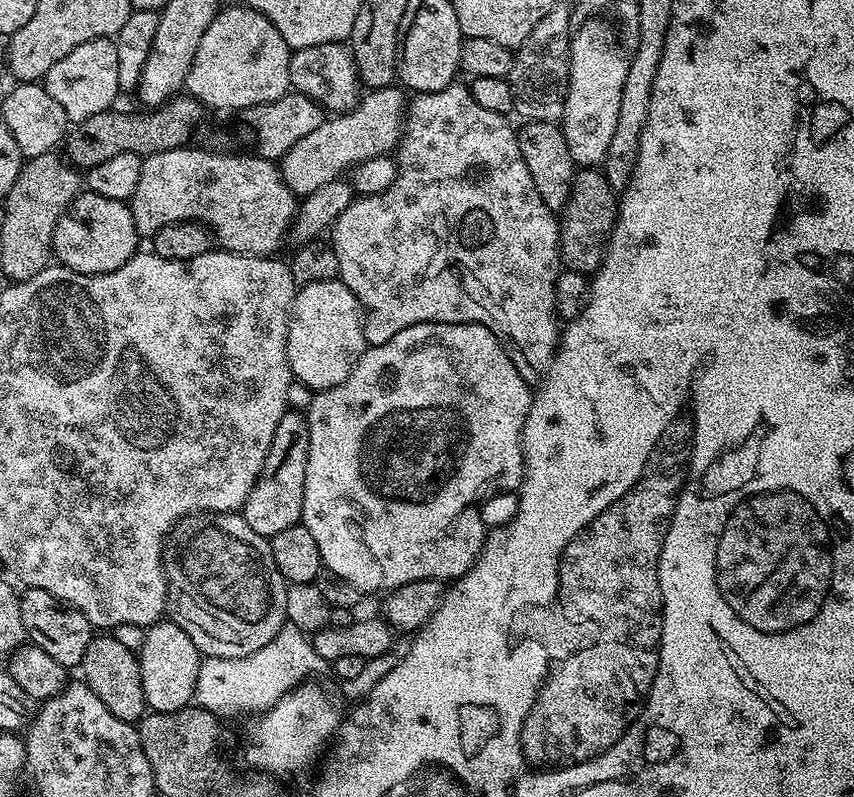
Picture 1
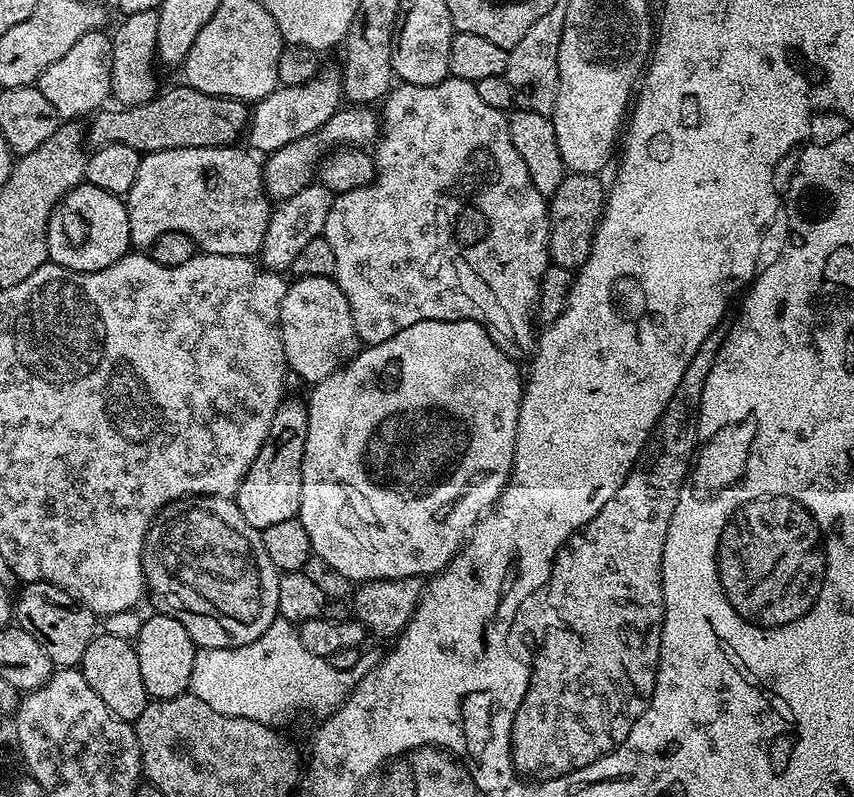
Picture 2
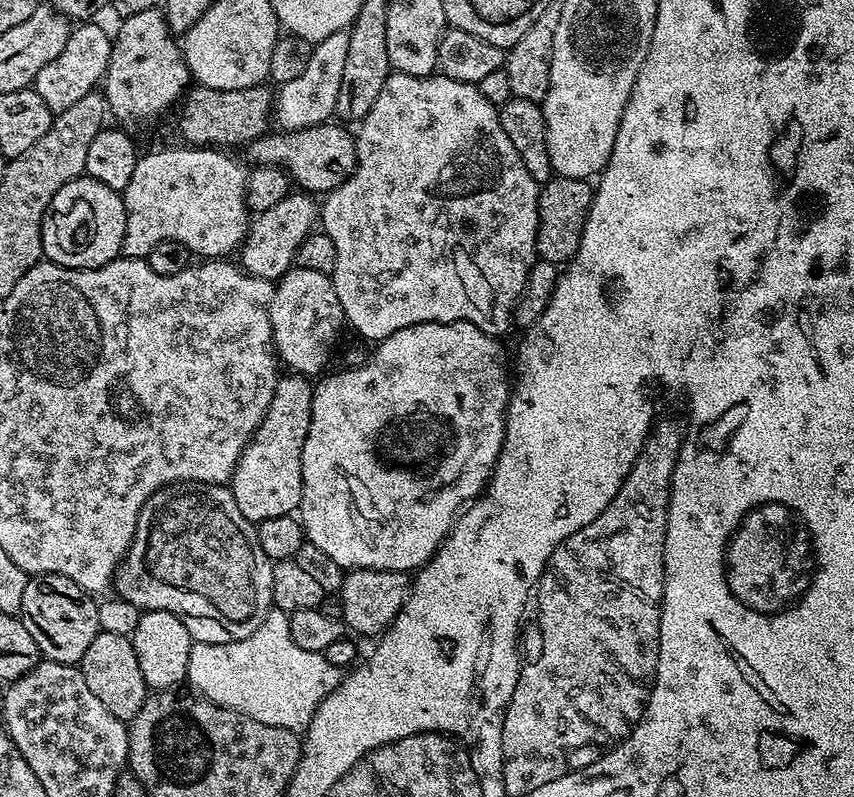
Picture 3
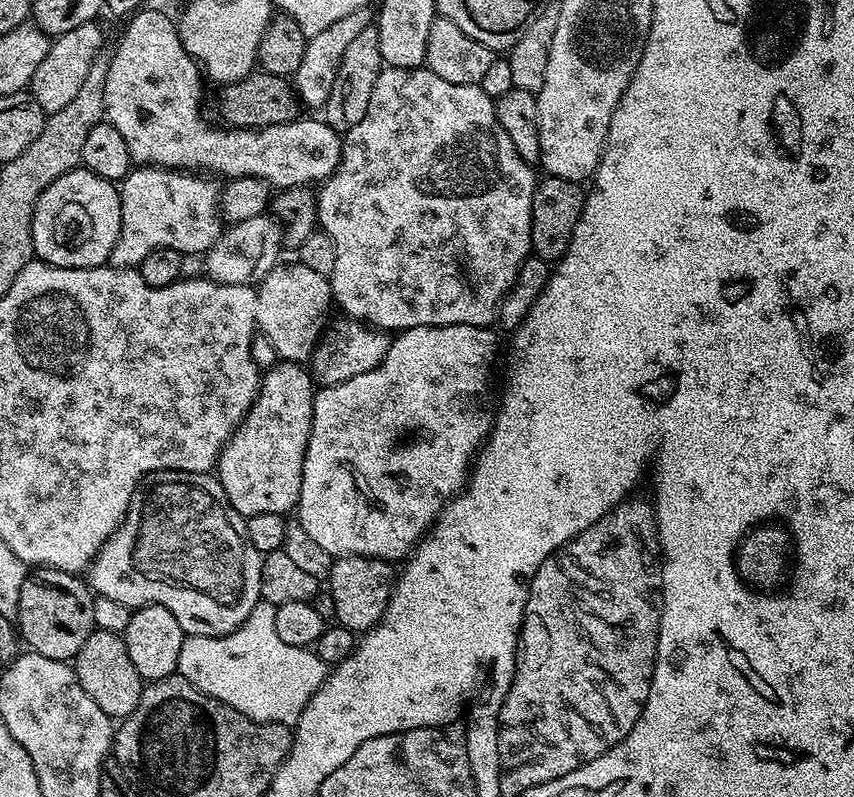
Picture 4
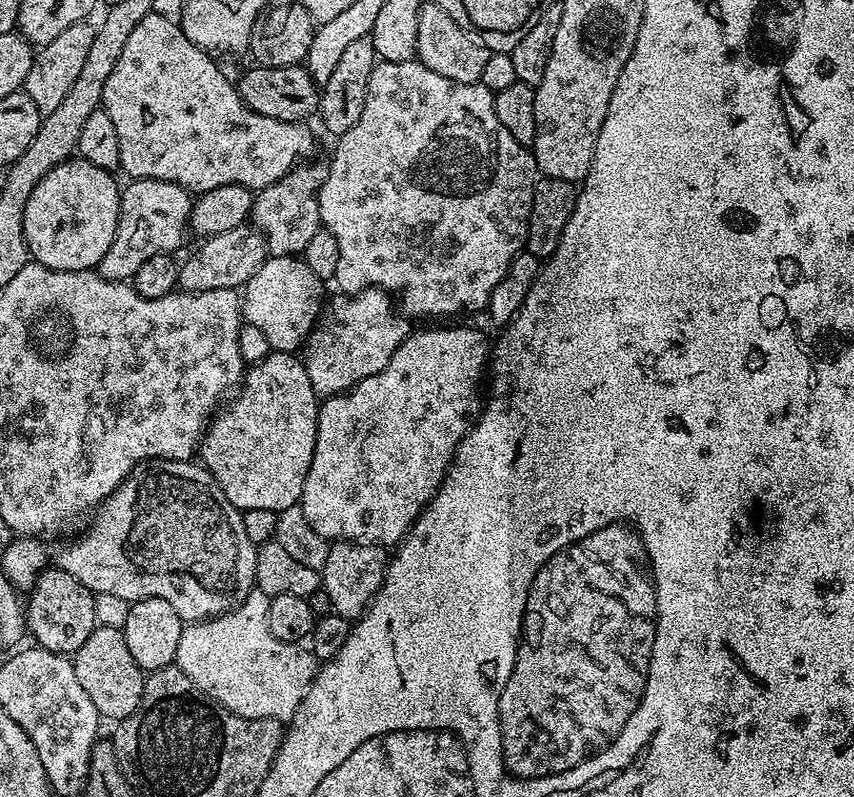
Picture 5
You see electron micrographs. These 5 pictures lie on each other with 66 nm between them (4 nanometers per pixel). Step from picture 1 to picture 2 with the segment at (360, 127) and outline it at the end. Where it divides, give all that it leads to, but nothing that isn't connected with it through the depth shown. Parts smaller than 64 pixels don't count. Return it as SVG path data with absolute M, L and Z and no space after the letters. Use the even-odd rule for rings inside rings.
M344 106L339 112L332 115L330 122L326 122L326 126L319 128L314 134L306 134L306 138L298 138L286 146L282 146L277 152L271 153L262 164L264 192L269 200L273 202L289 200L294 198L294 194L298 194L298 190L302 190L306 185L313 183L317 179L318 165L325 150L341 146L371 145L379 137L380 121L381 117L375 107Z

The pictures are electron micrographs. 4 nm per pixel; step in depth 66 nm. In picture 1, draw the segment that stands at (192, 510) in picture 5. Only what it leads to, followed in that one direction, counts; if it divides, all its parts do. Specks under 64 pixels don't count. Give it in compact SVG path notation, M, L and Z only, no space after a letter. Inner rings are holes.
M210 512L186 516L172 529L164 545L164 577L168 583L167 615L186 634L204 656L246 658L254 650L262 650L274 634L284 629L288 584L274 566L271 543L254 534L243 515L235 512Z

